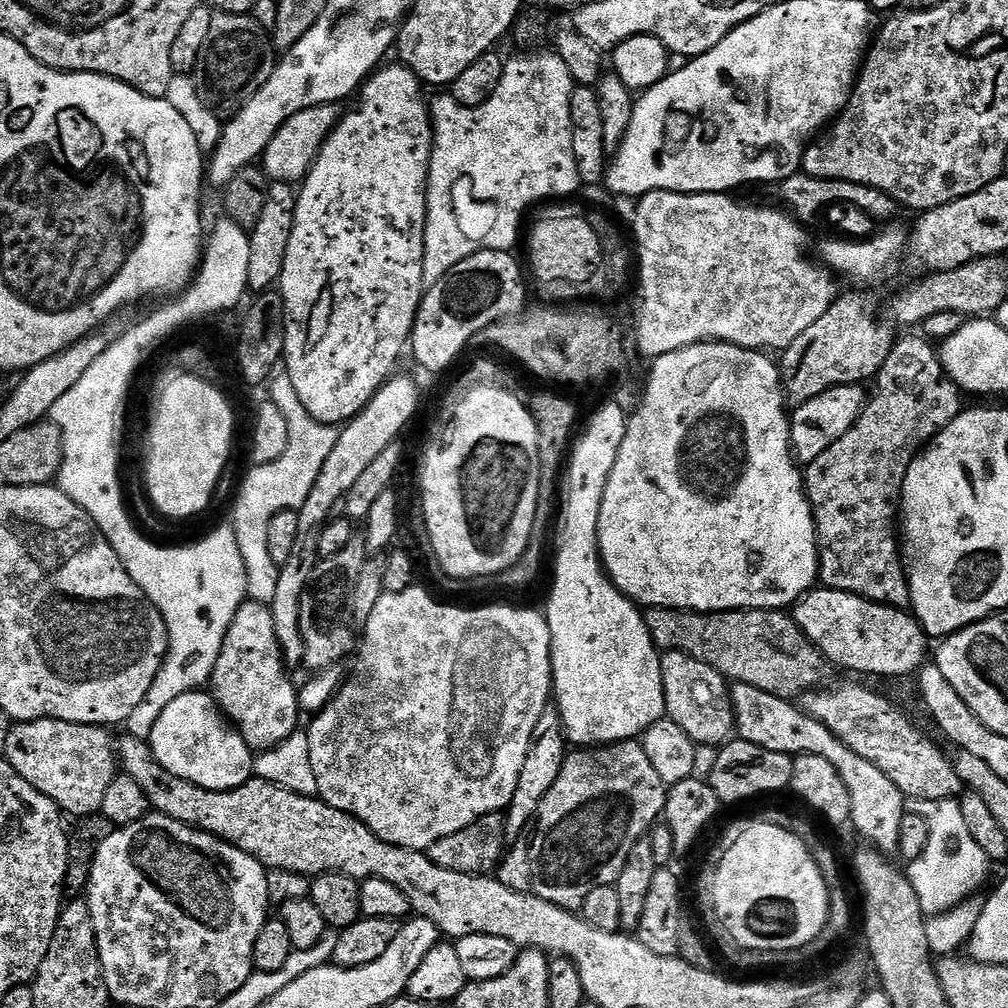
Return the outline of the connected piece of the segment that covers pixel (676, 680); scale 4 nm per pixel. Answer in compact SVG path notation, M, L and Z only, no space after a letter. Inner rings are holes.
M682 651L661 655L665 713L698 746L723 745L735 731L734 707L728 681L708 663Z

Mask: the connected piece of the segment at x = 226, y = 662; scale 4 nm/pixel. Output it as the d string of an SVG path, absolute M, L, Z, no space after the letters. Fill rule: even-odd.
M249 599L238 610L238 614L234 614L234 622L230 622L230 630L222 642L222 650L215 653L214 663L210 668L210 695L216 699L216 705L231 721L236 731L242 734L253 753L259 754L276 748L298 730L299 724L296 723L299 722L300 716L302 717L298 688L297 685L292 685L292 680L284 673L284 668L286 669L286 661L284 652L280 649L278 634L274 630L271 607Z

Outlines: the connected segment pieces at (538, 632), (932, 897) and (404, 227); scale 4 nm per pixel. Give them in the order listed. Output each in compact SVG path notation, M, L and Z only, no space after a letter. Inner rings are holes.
M419 586L402 590L401 593L385 591L384 596L378 598L378 606L374 606L374 610L370 610L368 619L363 621L362 639L359 641L358 651L354 656L355 660L356 665L352 668L352 677L349 680L347 677L341 683L332 701L311 717L312 725L306 728L306 735L310 742L310 766L314 766L314 778L318 781L316 796L319 799L330 806L334 806L334 810L342 810L346 814L357 816L367 828L374 830L374 834L378 834L378 838L382 838L394 846L415 848L417 850L427 850L430 846L434 846L434 842L438 842L438 838L447 838L450 834L458 834L458 830L466 830L466 826L478 822L478 818L495 812L503 813L512 805L514 790L518 790L518 778L522 774L522 766L526 766L526 754L530 750L534 738L534 726L538 726L538 718L542 718L542 714L549 711L550 697L554 692L552 686L552 635L550 634L547 615L543 611L535 612L532 608L515 608L512 604L492 604L489 608L455 608L452 604L439 604L430 593L423 592Z
M959 799L922 800L915 807L915 815L924 816L930 826L930 838L924 853L917 860L911 861L909 868L912 869L907 869L906 875L912 881L926 913L951 912L959 904L971 901L975 897L972 895L987 882L988 867L990 867L988 855L986 850L982 850L982 846L978 846L974 834L970 834L970 826L966 826L966 818L960 809Z
M393 62L392 65L381 67L379 70L372 73L362 85L362 91L359 93L360 101L356 104L356 109L353 112L348 112L339 117L336 121L336 126L333 128L331 134L328 135L327 140L320 148L319 154L316 155L316 160L312 164L311 170L308 171L307 176L304 177L302 183L298 188L298 195L296 198L296 217L294 218L294 226L290 234L290 242L286 246L286 262L282 266L282 274L278 281L278 291L280 297L284 299L284 354L282 357L283 367L288 372L290 379L294 382L294 387L297 391L298 398L301 399L305 411L309 412L318 423L331 424L335 426L343 425L345 422L350 422L367 404L372 400L372 395L377 392L384 385L384 381L393 375L394 369L392 367L396 364L396 359L399 358L403 352L406 352L406 345L409 343L412 335L412 328L416 324L416 312L420 309L420 302L424 298L426 291L426 281L424 278L424 227L426 226L426 218L428 217L428 178L432 171L432 114L429 105L424 104L423 96L425 89L422 87L422 82L418 77L403 64Z

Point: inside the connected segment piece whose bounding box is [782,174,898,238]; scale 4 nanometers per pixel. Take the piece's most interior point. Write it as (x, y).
(856, 206)

